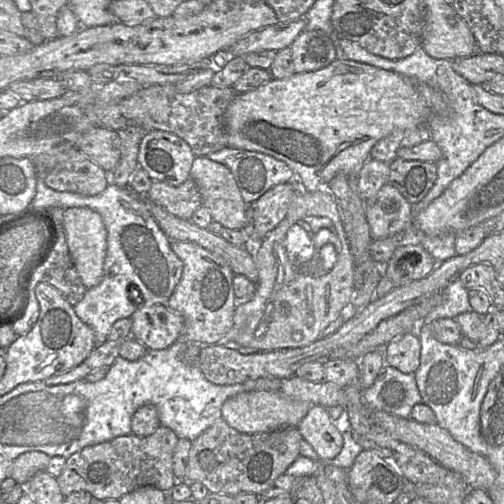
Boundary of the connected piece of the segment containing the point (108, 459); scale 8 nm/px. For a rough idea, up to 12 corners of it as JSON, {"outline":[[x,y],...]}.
{"outline":[[161,425],[86,446],[57,477],[64,496],[169,492],[178,439]]}

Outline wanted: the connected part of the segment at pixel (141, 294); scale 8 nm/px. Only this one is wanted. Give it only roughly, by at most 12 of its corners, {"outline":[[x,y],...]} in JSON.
{"outline":[[37,178],[29,206],[87,207],[107,231],[103,278],[73,307],[107,340],[139,305],[167,305],[183,263],[144,200]]}

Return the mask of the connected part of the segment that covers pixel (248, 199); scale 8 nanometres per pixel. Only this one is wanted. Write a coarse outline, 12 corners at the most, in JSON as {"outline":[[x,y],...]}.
{"outline":[[225,147],[206,157],[230,169],[247,205],[298,181],[287,164]]}

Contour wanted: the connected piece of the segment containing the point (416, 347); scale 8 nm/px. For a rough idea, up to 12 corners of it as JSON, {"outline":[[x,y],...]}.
{"outline":[[407,333],[383,348],[386,364],[406,374],[420,366],[421,342]]}

